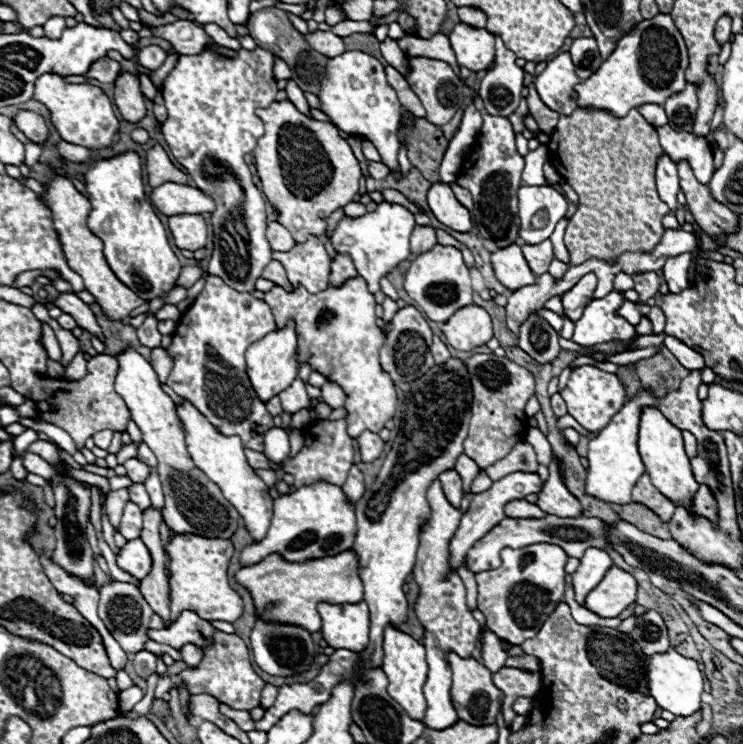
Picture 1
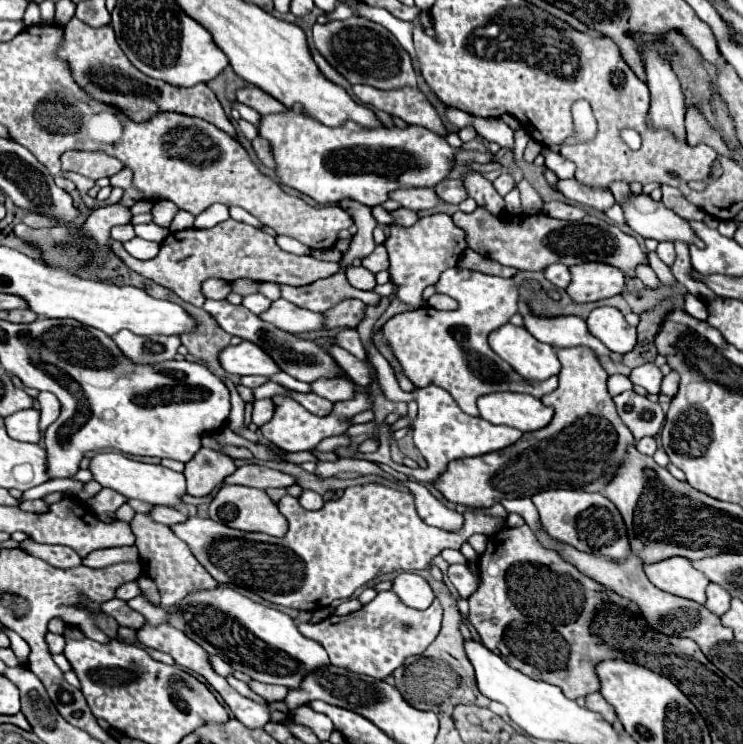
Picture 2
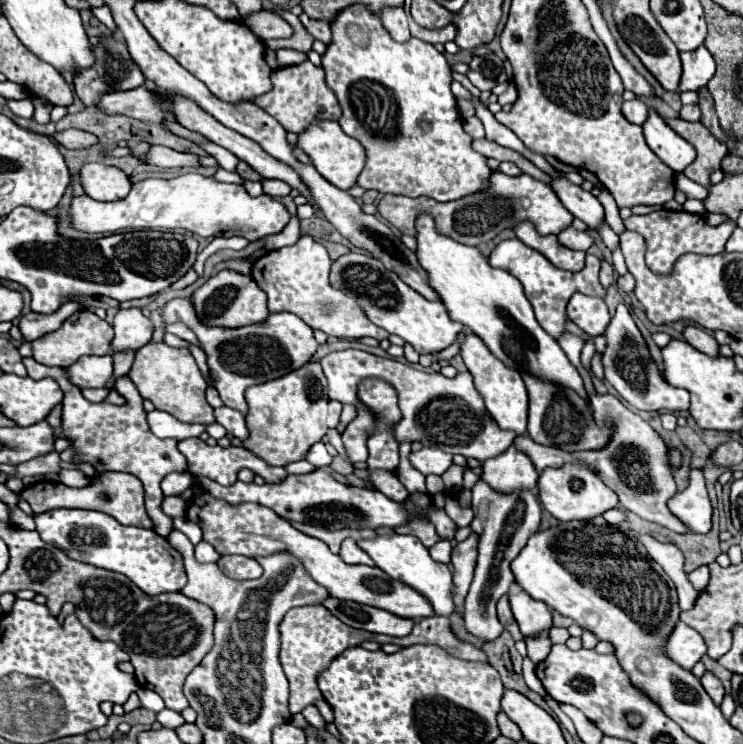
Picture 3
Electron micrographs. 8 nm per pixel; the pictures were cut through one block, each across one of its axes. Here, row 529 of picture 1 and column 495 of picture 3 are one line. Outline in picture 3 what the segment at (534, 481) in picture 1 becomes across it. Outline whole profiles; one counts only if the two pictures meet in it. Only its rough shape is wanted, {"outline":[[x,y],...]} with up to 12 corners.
{"outline":[[508,448],[482,464],[480,476],[492,490],[532,490],[538,472]]}

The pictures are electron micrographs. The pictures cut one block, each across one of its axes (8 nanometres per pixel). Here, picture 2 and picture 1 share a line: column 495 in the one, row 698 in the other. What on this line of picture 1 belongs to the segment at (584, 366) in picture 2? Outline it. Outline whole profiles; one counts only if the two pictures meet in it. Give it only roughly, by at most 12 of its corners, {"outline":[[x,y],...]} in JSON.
{"outline":[[448,654],[458,718],[494,724],[504,694],[474,658]]}

